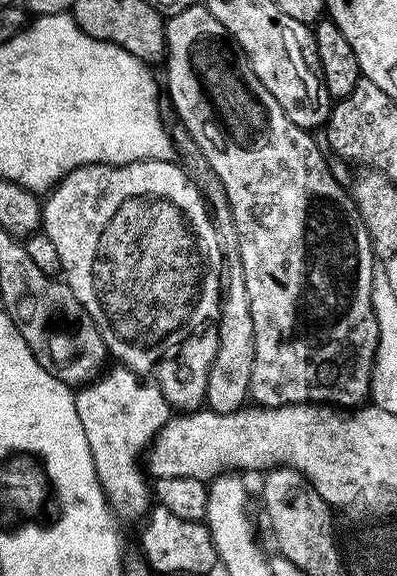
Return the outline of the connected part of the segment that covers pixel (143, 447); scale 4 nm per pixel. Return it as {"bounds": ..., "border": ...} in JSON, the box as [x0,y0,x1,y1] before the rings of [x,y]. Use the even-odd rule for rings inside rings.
{"bounds":[75,367,173,510],"border":[[[108,367],[102,375],[91,383],[82,385],[75,392],[77,418],[81,418],[81,426],[85,426],[85,438],[89,438],[95,476],[107,504],[113,510],[118,509],[119,499],[126,488],[136,488],[139,492],[147,488],[148,491],[149,480],[141,471],[141,457],[161,430],[161,426],[165,426],[165,422],[173,415],[171,405],[157,385],[144,382],[127,368],[114,367]]]}

